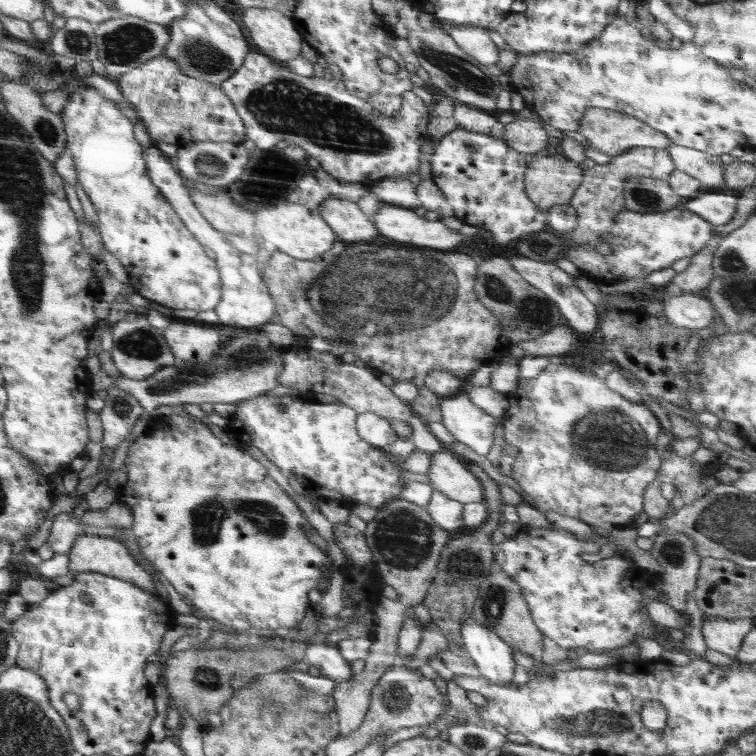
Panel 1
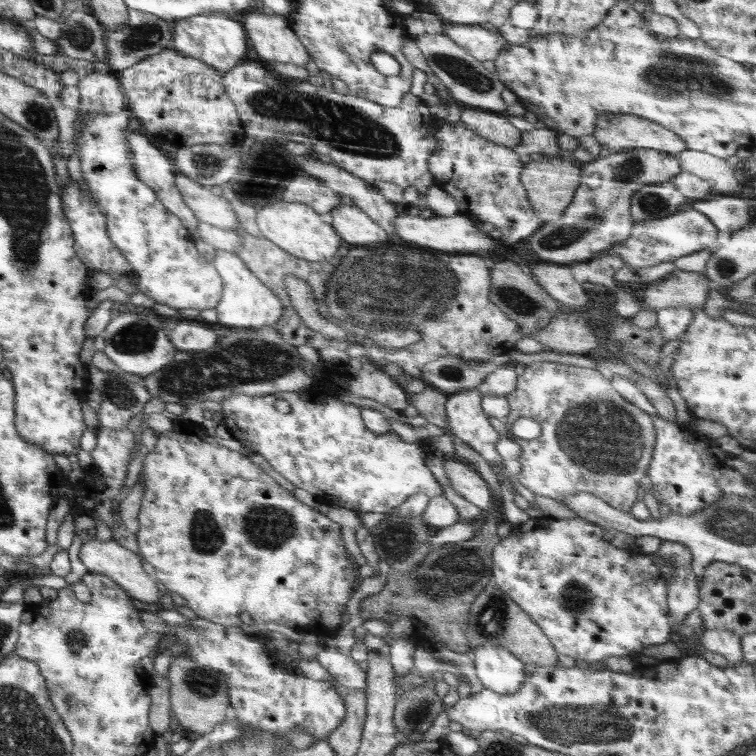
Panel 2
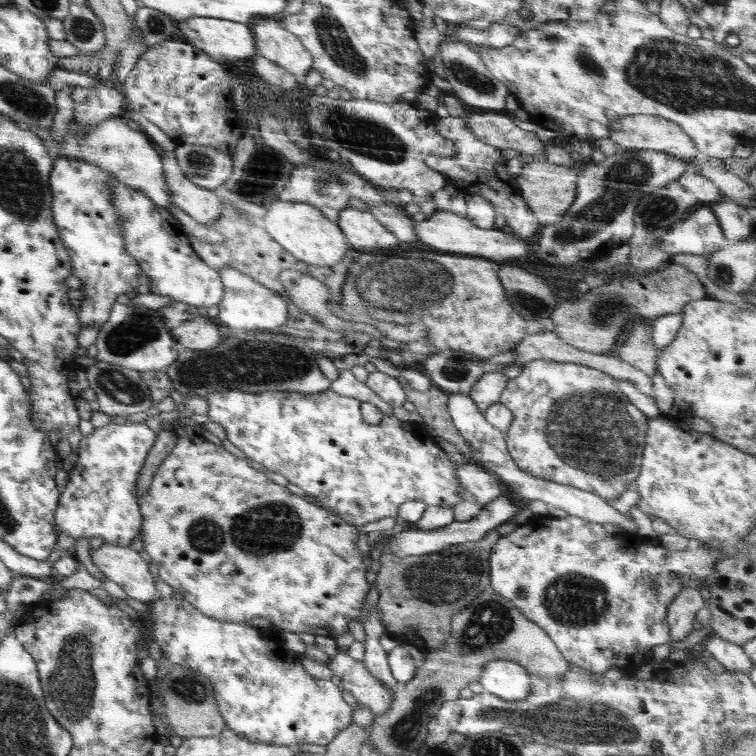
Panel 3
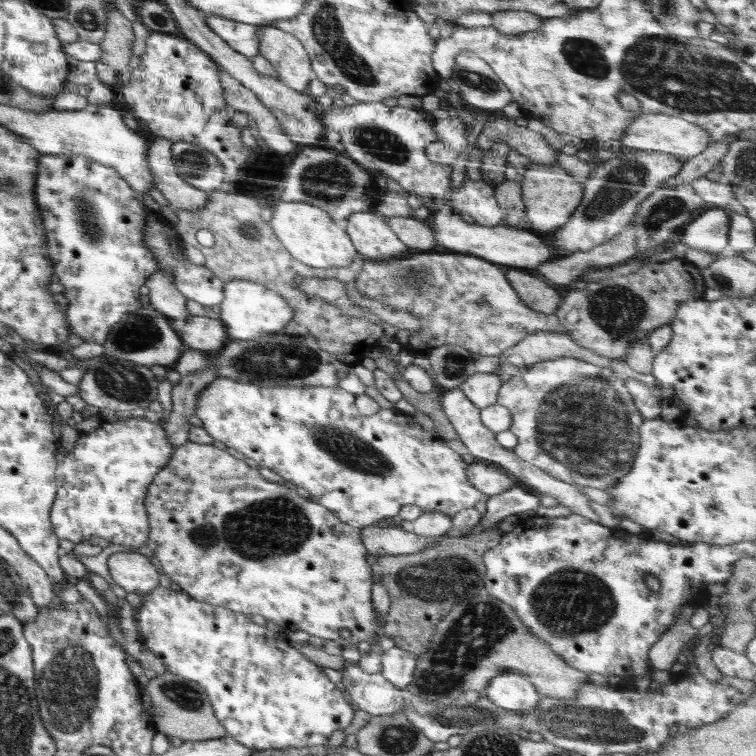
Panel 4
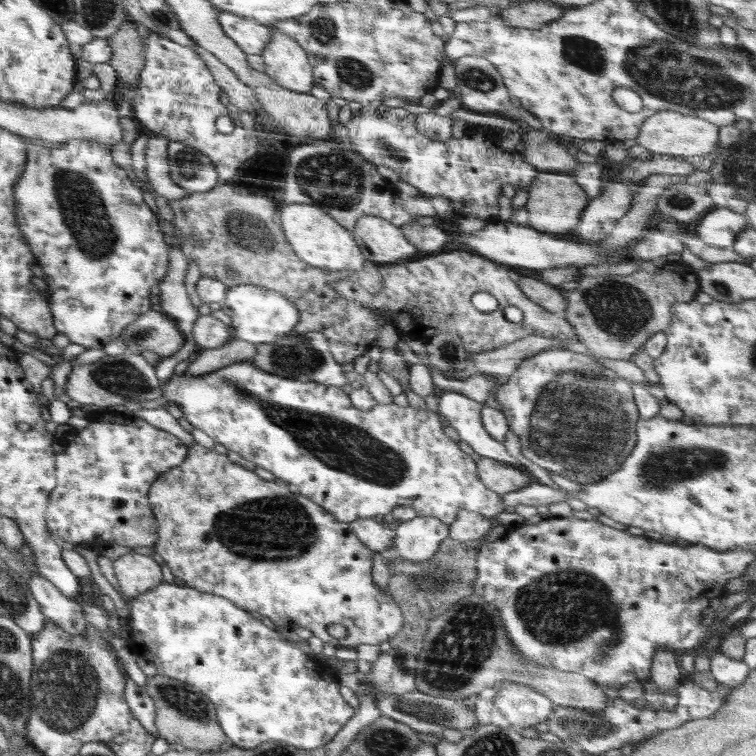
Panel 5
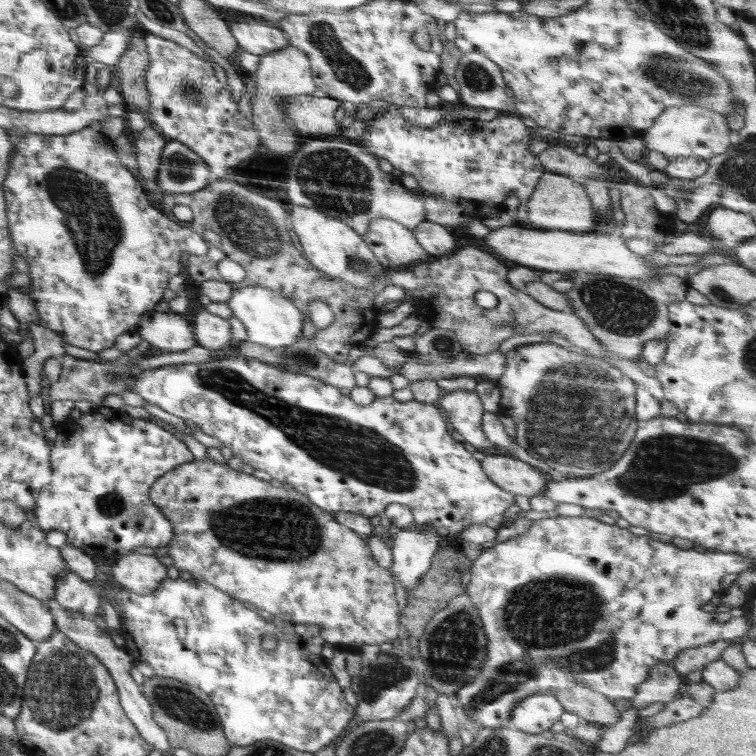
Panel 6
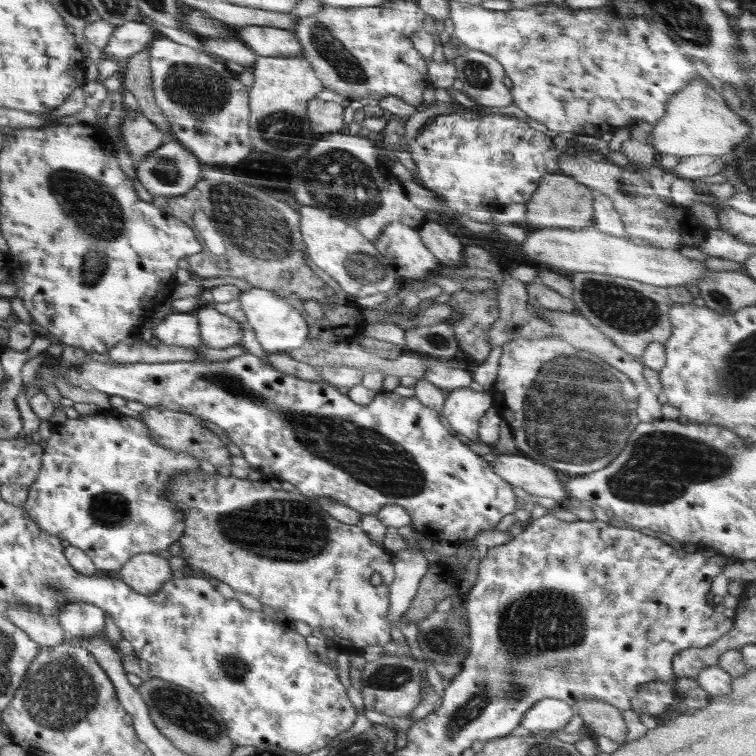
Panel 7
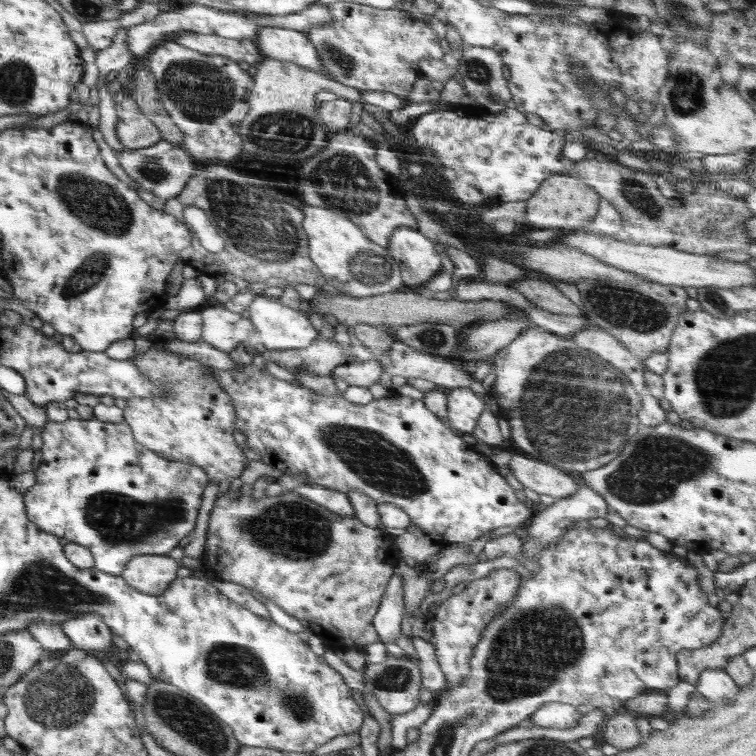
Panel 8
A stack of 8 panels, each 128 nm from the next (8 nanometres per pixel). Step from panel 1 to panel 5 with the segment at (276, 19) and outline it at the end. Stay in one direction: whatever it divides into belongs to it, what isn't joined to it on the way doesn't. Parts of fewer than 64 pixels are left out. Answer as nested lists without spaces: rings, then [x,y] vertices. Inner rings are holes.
[[[273,29],[261,57],[265,72],[288,90],[308,93],[315,84],[306,51],[291,36]]]

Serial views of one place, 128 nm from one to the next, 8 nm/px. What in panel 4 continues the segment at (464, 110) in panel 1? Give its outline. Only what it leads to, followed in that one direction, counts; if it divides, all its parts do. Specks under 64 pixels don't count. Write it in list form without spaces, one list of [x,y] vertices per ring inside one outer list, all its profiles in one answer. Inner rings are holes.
[[[507,117],[484,120],[484,126],[478,135],[476,144],[482,152],[491,151],[496,142],[502,142],[528,157],[531,163],[537,165],[557,166],[560,152],[548,145],[540,133],[528,127],[516,125]]]

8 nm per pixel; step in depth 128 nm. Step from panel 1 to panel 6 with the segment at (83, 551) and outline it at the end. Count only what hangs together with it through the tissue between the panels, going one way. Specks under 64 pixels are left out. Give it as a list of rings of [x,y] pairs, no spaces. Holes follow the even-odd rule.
[[[130,553],[112,563],[112,578],[122,588],[142,594],[154,592],[167,579],[167,572],[156,556]]]

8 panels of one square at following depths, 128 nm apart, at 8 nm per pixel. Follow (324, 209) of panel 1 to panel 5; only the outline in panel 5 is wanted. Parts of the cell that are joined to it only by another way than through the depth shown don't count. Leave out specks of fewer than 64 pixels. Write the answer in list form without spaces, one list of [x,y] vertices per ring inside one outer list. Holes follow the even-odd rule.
[[[372,215],[361,216],[351,231],[351,235],[359,246],[360,252],[364,255],[365,260],[377,265],[406,262],[414,254],[418,254],[419,251],[405,237],[405,234],[401,231],[401,227],[392,224],[389,220]]]

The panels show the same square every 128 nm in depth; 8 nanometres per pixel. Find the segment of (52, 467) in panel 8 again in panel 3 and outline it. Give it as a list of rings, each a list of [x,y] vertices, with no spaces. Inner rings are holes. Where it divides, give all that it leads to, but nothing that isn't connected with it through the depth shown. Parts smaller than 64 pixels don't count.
[[[130,421],[123,426],[108,424],[103,428],[96,428],[88,437],[84,437],[78,448],[78,461],[68,472],[68,479],[64,492],[60,494],[55,510],[55,524],[58,533],[71,536],[74,540],[80,537],[102,537],[104,543],[118,546],[129,546],[131,540],[141,534],[142,515],[138,505],[138,475],[145,463],[150,448],[157,439],[155,434],[145,423],[134,424]]]

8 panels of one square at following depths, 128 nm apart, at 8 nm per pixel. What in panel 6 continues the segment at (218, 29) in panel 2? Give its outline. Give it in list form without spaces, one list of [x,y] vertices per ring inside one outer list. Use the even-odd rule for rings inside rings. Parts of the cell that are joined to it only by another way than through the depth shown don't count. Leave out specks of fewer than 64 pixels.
[[[248,16],[246,20],[228,21],[240,50],[257,54],[280,51],[290,46],[288,35],[275,24]]]

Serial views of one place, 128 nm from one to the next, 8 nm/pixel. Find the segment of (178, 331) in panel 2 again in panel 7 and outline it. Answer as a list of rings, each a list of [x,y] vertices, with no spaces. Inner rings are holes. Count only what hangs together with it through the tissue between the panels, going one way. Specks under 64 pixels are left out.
[[[202,304],[194,314],[197,316],[199,333],[205,347],[229,348],[240,344],[240,323],[214,309],[214,304]]]

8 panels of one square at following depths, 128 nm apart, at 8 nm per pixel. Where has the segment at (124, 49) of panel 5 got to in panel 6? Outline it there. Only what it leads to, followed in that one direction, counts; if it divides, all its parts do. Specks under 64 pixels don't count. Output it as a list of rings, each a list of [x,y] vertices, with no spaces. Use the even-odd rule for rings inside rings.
[[[143,34],[132,35],[128,48],[125,48],[115,66],[115,72],[118,73],[120,82],[123,82],[120,88],[125,104],[136,106],[142,113],[149,111],[149,92],[143,79],[149,66],[149,54]]]

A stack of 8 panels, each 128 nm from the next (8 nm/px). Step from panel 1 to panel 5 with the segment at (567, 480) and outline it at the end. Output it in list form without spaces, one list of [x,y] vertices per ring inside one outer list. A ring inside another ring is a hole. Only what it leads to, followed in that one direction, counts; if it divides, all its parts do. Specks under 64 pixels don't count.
[[[548,349],[524,358],[508,382],[499,388],[494,404],[501,408],[510,432],[518,437],[520,450],[530,462],[580,485],[590,485],[619,470],[635,447],[639,416],[630,386],[628,380],[618,378],[612,370],[596,364],[588,356],[578,356],[570,350]]]

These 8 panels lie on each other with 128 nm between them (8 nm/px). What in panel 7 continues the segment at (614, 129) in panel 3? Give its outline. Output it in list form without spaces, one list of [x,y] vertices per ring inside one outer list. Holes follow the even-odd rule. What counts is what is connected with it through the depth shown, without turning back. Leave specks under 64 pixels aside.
[[[700,75],[695,78],[671,96],[664,116],[654,124],[650,144],[658,155],[674,155],[681,159],[697,155],[727,157],[750,132],[750,125],[730,110],[724,98],[718,96],[706,80]]]

